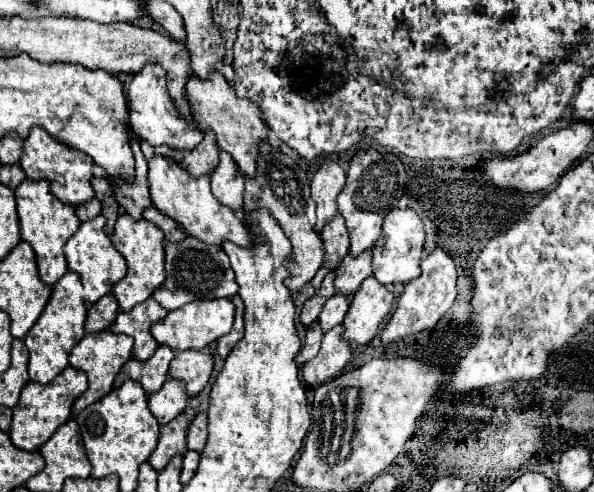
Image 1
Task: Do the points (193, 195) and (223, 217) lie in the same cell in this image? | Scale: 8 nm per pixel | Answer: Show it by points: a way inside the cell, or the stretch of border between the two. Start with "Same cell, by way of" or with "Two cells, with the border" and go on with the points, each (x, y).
Same cell, by way of (215, 220)

